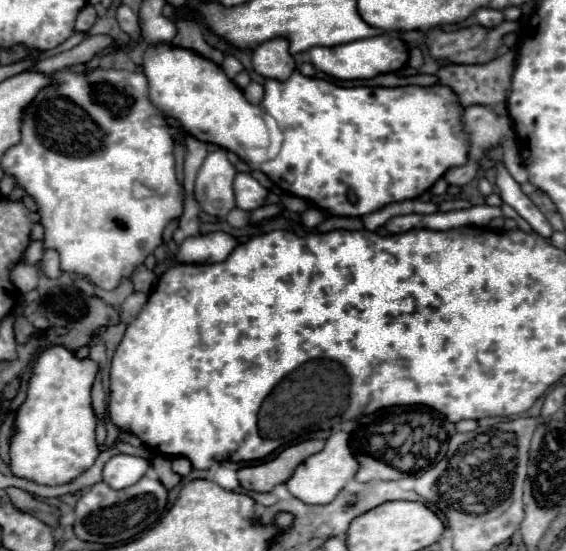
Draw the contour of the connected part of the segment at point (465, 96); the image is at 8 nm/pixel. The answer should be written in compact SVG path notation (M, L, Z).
M495 58L495 60L487 62L487 64L477 64L477 66L445 64L445 66L439 68L437 78L439 78L439 84L449 86L455 92L461 108L475 106L475 104L495 106L495 104L503 102L507 98L507 94L509 94L513 66L515 66L515 58Z

